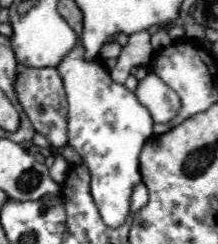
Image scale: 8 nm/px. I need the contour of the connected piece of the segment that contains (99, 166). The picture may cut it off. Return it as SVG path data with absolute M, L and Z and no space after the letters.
M76 45L58 65L58 73L64 81L66 95L68 95L68 147L72 147L80 157L82 165L90 173L90 191L94 197L94 203L102 215L102 221L108 227L120 227L128 213L132 203L132 191L138 183L142 183L140 175L140 151L146 143L146 139L152 137L152 117L150 111L140 105L136 95L128 91L124 85L114 83L108 69L100 67L100 61L86 61L84 59L84 47Z

